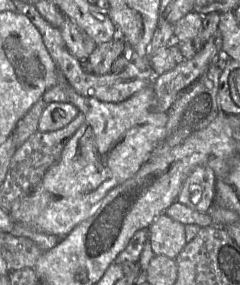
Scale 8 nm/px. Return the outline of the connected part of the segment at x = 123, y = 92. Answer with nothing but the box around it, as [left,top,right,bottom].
[57,47,155,103]

